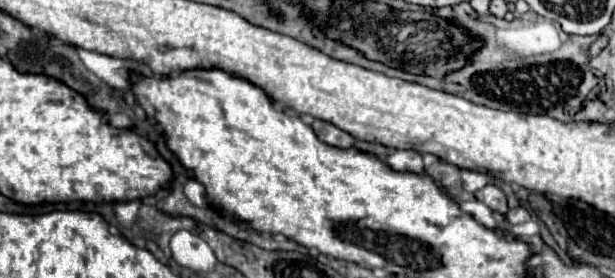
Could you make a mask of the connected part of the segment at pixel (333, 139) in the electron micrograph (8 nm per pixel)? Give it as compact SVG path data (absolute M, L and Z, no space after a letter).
M321 119L313 121L313 131L327 145L333 145L333 147L339 147L339 149L351 149L355 145L355 139L347 131L339 129L339 127L335 127L327 121L321 121Z

